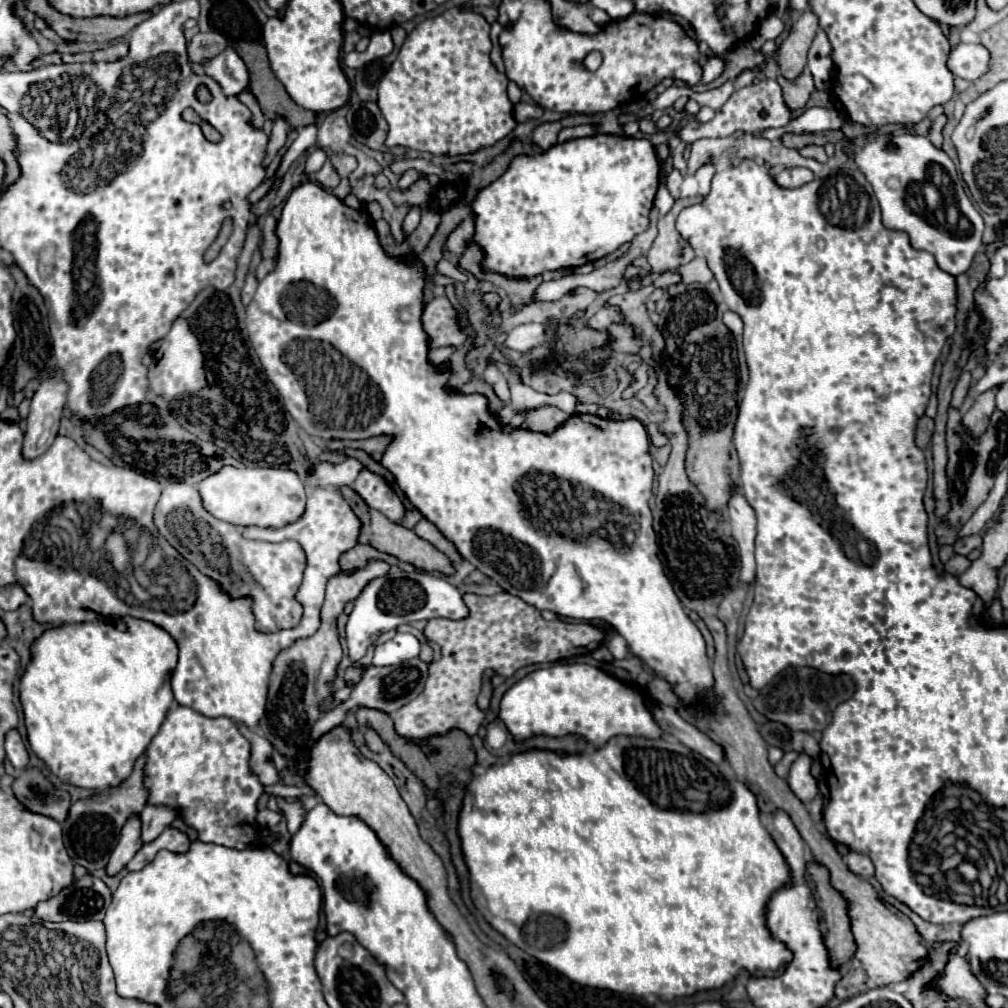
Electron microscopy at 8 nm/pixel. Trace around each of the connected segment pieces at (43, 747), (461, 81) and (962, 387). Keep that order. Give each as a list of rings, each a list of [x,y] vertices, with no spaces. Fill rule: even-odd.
[[[86,612],[86,618],[88,620],[82,624],[66,624],[66,626],[58,626],[54,630],[46,630],[34,642],[32,662],[28,664],[24,676],[20,678],[20,702],[22,702],[22,710],[24,710],[30,748],[48,766],[48,770],[66,784],[72,784],[78,788],[88,788],[88,790],[106,790],[108,786],[120,786],[120,782],[124,782],[124,778],[128,778],[128,774],[132,774],[132,766],[136,764],[136,758],[140,758],[140,754],[144,754],[150,740],[160,730],[160,726],[166,718],[166,712],[174,700],[170,680],[172,680],[172,670],[176,668],[176,662],[178,662],[178,646],[168,632],[160,630],[158,626],[154,626],[152,622],[146,622],[146,620],[122,618],[122,622],[126,626],[122,630],[114,624],[104,624],[94,612]]]
[[[452,8],[436,18],[424,20],[404,40],[398,58],[386,72],[378,88],[377,103],[388,122],[386,146],[404,146],[432,154],[466,154],[482,146],[492,146],[514,126],[514,104],[506,94],[508,78],[490,62],[490,24],[480,14]]]
[[[962,372],[962,374],[960,374],[960,378],[958,378],[958,382],[956,382],[956,388],[954,388],[954,392],[952,392],[952,402],[950,402],[952,408],[962,408],[964,396],[966,396],[968,386],[970,386],[970,378],[972,378],[970,372]]]

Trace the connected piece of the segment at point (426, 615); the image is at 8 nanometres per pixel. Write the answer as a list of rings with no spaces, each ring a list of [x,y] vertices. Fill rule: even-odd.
[[[394,568],[384,578],[372,580],[354,600],[354,610],[348,616],[346,624],[346,646],[350,662],[356,664],[382,632],[414,620],[430,620],[440,616],[450,620],[468,618],[468,606],[464,606],[462,592],[440,576],[426,572],[402,572]]]

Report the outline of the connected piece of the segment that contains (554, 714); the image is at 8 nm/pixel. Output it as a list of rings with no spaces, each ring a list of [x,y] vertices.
[[[558,661],[548,668],[530,672],[502,696],[500,718],[516,740],[524,740],[534,734],[580,734],[600,748],[618,734],[646,738],[662,736],[662,730],[648,712],[646,698],[640,688],[630,688],[600,668],[586,663]]]

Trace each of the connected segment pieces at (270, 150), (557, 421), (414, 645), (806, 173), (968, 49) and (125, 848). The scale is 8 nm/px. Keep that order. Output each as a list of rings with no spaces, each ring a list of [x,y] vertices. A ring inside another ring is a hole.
[[[278,118],[272,126],[272,134],[270,134],[270,140],[268,140],[268,148],[266,148],[266,158],[262,162],[264,168],[268,168],[268,164],[274,160],[274,156],[278,154],[278,150],[284,148],[286,144],[286,136],[288,136],[288,124],[284,118]]]
[[[542,404],[536,408],[524,408],[518,412],[524,416],[524,422],[520,424],[522,430],[536,430],[542,434],[552,434],[554,430],[564,426],[568,422],[568,418],[572,416],[572,414],[560,410],[552,404]]]
[[[398,632],[392,640],[376,646],[372,664],[374,666],[392,666],[392,664],[400,664],[410,658],[416,658],[418,654],[420,654],[418,638],[412,634]]]
[[[786,168],[774,176],[776,184],[782,188],[798,188],[814,180],[814,174],[808,168]]]
[[[958,44],[958,48],[954,48],[950,52],[948,58],[948,68],[964,78],[964,80],[976,80],[980,76],[984,76],[984,70],[988,70],[988,62],[990,62],[990,54],[988,48],[984,48],[982,44]]]
[[[132,816],[126,826],[122,828],[122,836],[118,846],[114,848],[110,862],[106,866],[108,876],[116,876],[122,868],[126,868],[126,864],[136,856],[136,852],[140,850],[142,840],[140,840],[140,820],[138,816]]]

